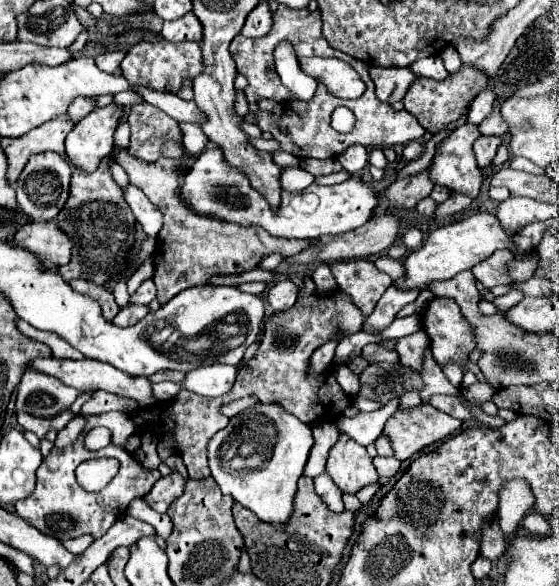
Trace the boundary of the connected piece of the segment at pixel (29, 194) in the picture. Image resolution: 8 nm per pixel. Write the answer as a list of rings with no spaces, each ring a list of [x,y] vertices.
[[[38,153],[32,155],[30,161],[26,163],[22,175],[16,181],[16,199],[20,209],[34,221],[38,219],[54,219],[58,215],[58,211],[64,207],[66,197],[68,197],[68,185],[70,185],[70,175],[74,169],[70,169],[70,165],[66,165],[66,159],[58,153]]]

